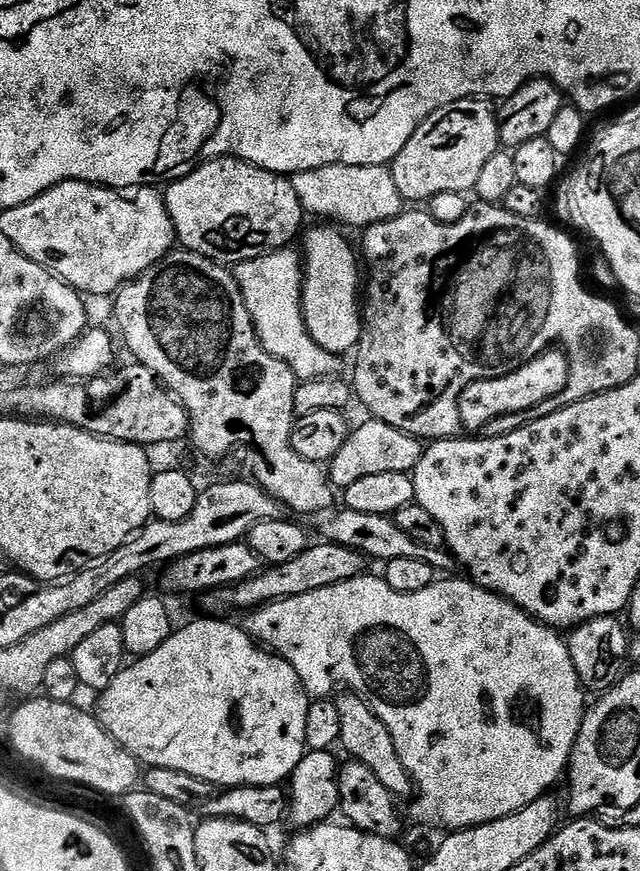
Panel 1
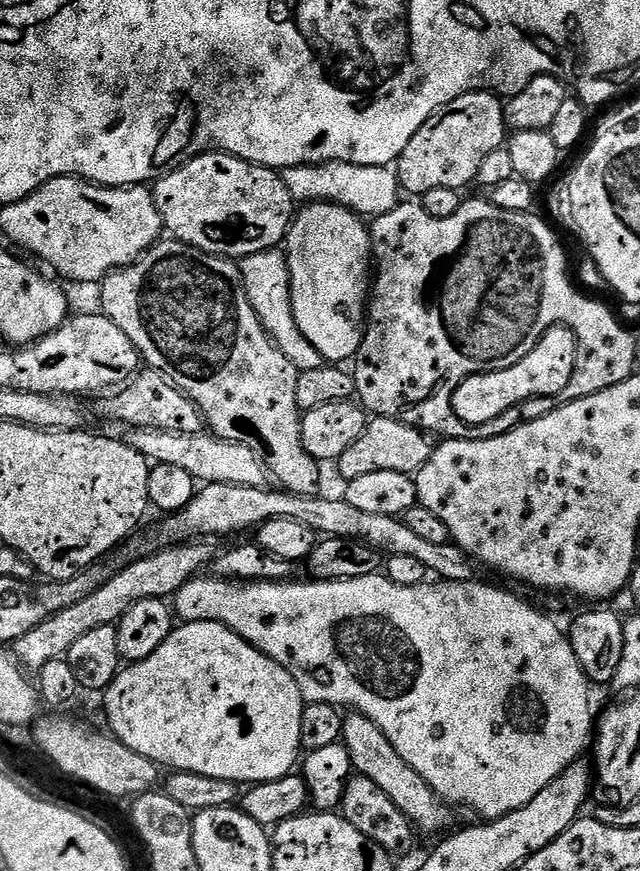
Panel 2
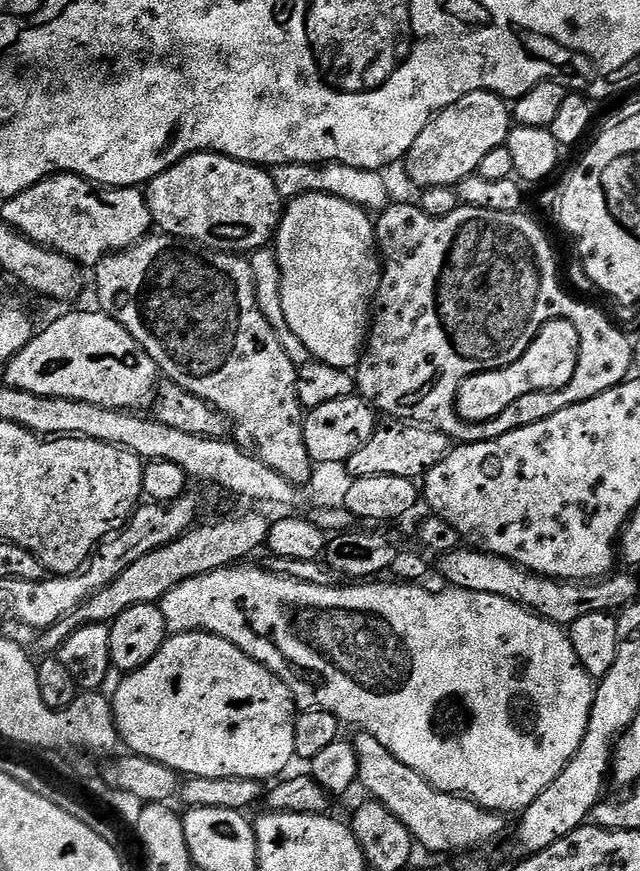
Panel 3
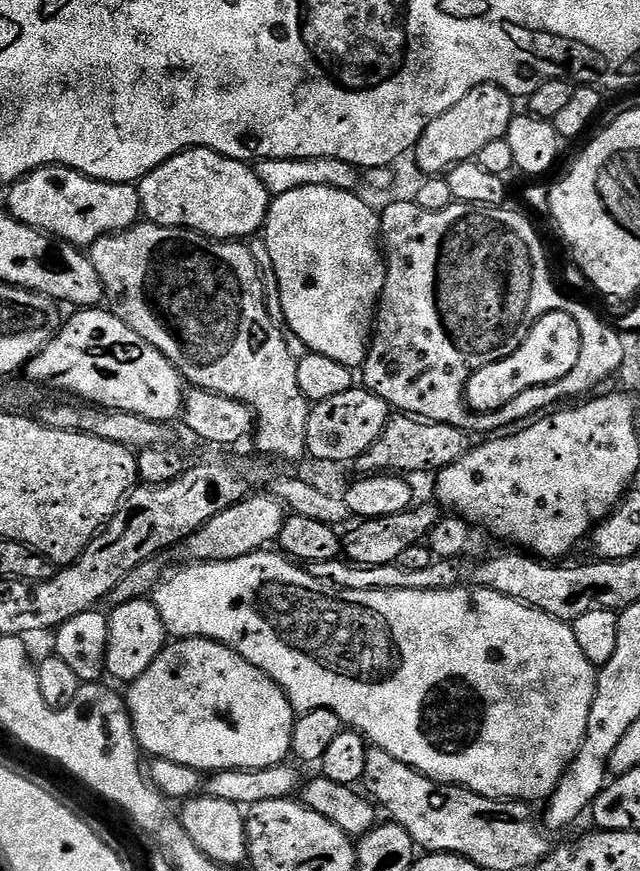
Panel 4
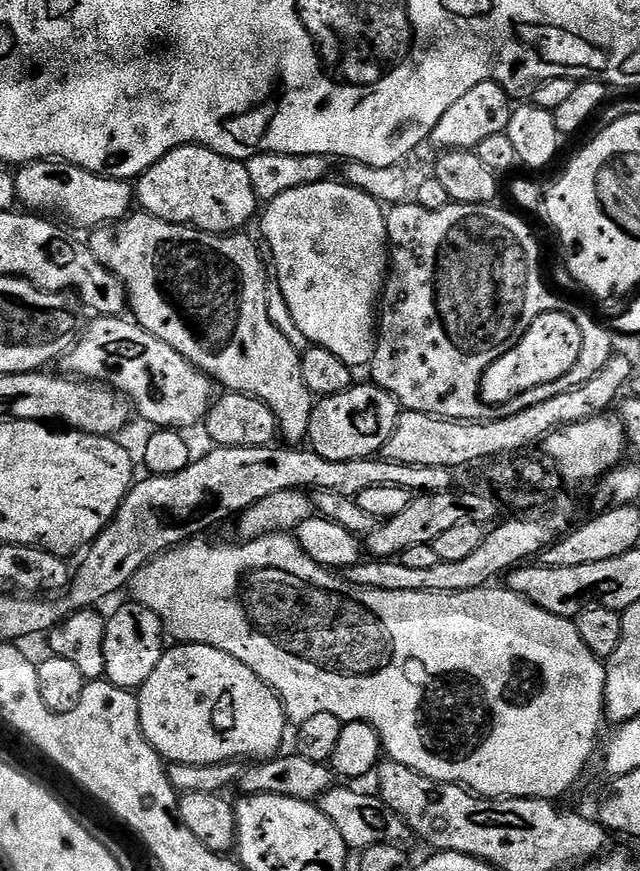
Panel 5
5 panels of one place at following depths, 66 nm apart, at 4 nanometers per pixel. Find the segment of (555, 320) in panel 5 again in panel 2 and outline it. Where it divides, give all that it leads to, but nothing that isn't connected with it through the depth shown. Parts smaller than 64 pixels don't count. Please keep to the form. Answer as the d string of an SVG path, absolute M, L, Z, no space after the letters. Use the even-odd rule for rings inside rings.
M556 325L546 332L530 354L506 370L474 375L462 382L455 391L451 405L455 416L467 425L485 425L500 417L508 409L516 408L526 400L538 397L559 397L573 377L577 358L575 334L564 325Z

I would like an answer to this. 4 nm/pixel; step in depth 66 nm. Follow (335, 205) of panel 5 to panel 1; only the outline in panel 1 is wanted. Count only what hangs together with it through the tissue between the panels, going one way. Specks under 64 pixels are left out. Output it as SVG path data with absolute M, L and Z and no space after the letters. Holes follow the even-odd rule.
M320 222L317 228L309 227L303 233L302 267L304 287L300 289L300 305L304 311L304 325L327 352L351 353L360 343L362 334L362 264L358 252L343 236L339 227ZM309 231L309 232L308 232ZM340 231L340 232L339 232ZM308 232L308 233L307 233ZM357 260L357 261L356 261Z

